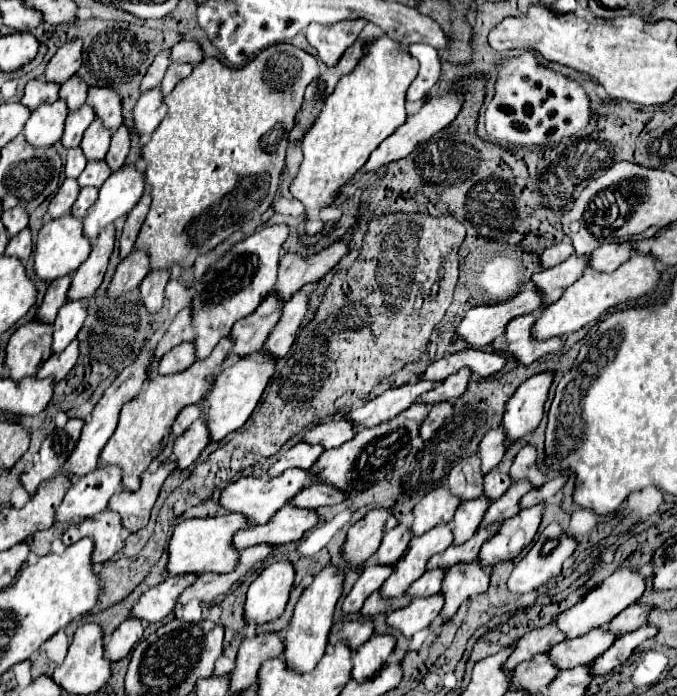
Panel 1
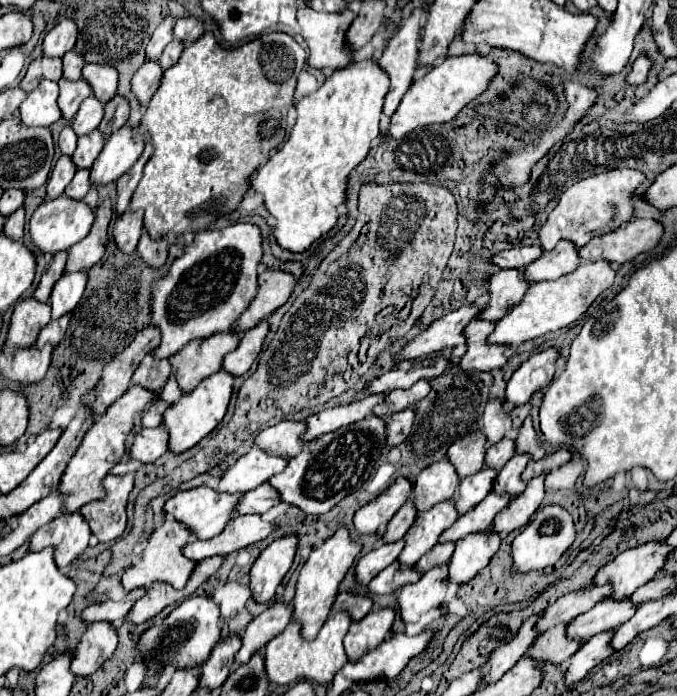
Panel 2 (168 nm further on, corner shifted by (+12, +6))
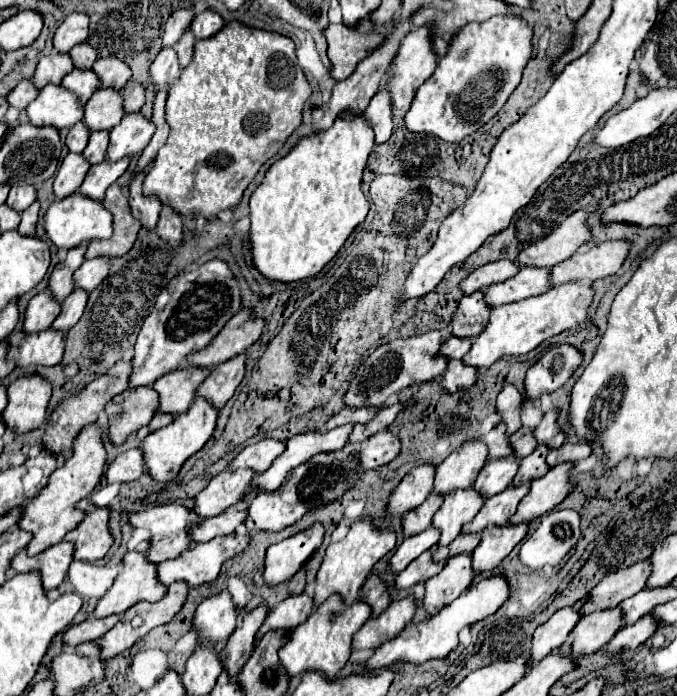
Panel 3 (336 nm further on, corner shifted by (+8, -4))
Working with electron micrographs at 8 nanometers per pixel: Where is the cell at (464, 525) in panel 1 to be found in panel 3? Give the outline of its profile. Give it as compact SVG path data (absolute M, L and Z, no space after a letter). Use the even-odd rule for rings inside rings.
M516 456L488 460L476 478L476 484L474 484L476 492L484 498L490 498L500 490L506 490L512 484L512 478L516 476L518 466L520 466L520 460Z

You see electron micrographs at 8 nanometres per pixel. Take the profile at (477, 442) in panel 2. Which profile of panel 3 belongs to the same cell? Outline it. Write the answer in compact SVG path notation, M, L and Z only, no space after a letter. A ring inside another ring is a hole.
M498 424L496 428L492 428L486 436L480 436L476 440L484 440L484 444L488 446L488 460L498 460L498 458L506 458L506 454L510 452L510 442L504 434L504 424Z

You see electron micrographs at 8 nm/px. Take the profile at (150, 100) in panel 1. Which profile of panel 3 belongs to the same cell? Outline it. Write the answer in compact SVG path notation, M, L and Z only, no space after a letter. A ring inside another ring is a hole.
M162 48L158 56L154 58L148 74L150 74L152 84L158 88L174 84L180 76L180 64L176 60L176 52L172 48Z

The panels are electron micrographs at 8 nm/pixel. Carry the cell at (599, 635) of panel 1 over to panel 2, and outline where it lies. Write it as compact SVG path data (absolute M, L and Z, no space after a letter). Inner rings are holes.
M604 598L592 610L572 620L568 626L568 636L590 640L598 632L622 626L628 618L634 616L634 612L636 604L630 598Z

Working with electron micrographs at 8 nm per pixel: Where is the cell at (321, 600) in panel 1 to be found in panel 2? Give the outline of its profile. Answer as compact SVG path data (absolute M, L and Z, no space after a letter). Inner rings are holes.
M340 526L336 530L336 534L332 538L328 538L320 548L312 550L310 558L306 560L304 568L300 570L298 584L296 584L296 596L294 596L294 620L298 620L302 624L304 638L314 638L318 634L318 630L324 626L324 622L328 620L330 608L338 594L338 586L344 580L346 572L350 570L354 558L360 554L360 550L362 550L362 544L354 542L350 538L348 528L344 528L344 526Z

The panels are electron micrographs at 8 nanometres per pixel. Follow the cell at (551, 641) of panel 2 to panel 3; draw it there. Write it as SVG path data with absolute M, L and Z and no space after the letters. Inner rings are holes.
M610 608L584 616L572 630L572 658L582 658L598 652L622 626L620 608Z

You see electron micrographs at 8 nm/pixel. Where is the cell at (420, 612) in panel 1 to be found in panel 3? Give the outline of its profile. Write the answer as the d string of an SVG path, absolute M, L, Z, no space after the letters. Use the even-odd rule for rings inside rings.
M470 554L450 558L442 572L426 582L422 606L428 616L438 614L444 606L448 606L452 600L456 600L462 592L468 590L468 586L472 584L470 562Z

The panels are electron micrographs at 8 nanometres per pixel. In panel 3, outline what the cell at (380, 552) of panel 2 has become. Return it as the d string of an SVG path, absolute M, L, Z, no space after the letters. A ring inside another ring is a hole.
M428 528L416 536L404 538L404 542L398 546L398 550L394 552L394 556L388 562L390 572L394 572L394 574L402 572L416 556L420 556L422 552L432 548L436 542L438 542L438 532L434 528Z

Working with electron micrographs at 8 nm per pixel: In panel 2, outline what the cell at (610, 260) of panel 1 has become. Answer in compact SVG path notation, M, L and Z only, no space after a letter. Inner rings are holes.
M562 240L556 244L554 250L544 252L536 262L530 262L522 270L522 278L528 284L540 282L540 280L556 280L568 272L572 272L582 260L578 258L578 248L570 242Z

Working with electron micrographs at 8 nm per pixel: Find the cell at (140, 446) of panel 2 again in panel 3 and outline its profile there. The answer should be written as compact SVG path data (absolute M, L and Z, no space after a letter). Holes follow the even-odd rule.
M130 448L122 452L106 470L106 480L112 482L130 482L138 480L144 474L144 452L140 448Z

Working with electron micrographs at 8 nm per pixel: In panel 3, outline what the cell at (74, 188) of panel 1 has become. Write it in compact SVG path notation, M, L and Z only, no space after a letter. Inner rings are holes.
M68 154L64 158L60 170L56 172L56 178L54 178L54 194L56 194L56 198L62 200L62 198L74 194L80 188L88 168L90 168L90 164L82 156Z

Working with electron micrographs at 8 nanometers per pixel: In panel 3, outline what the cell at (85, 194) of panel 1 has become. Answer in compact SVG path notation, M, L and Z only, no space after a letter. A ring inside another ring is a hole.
M106 160L96 164L96 166L90 166L82 186L80 186L80 194L82 196L88 196L92 200L102 200L104 198L104 192L110 184L114 184L122 174L124 170L128 168L128 160L118 160L116 164L108 164Z

